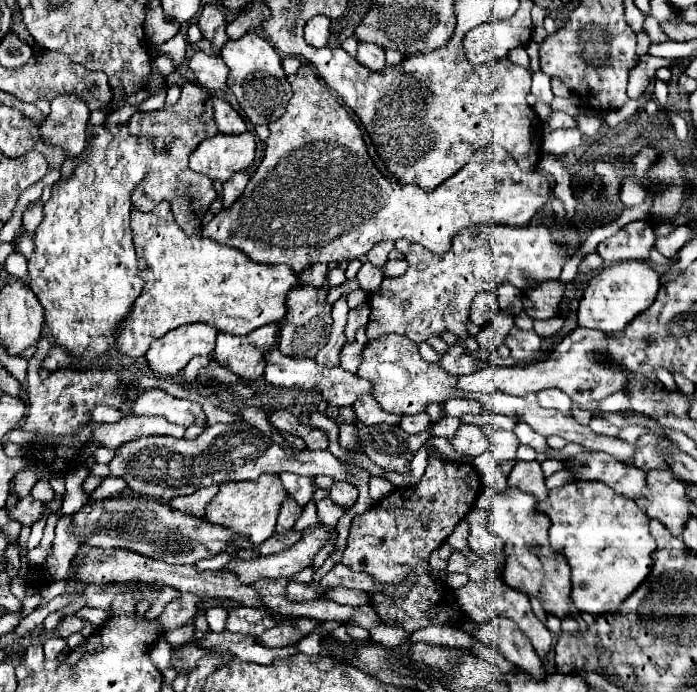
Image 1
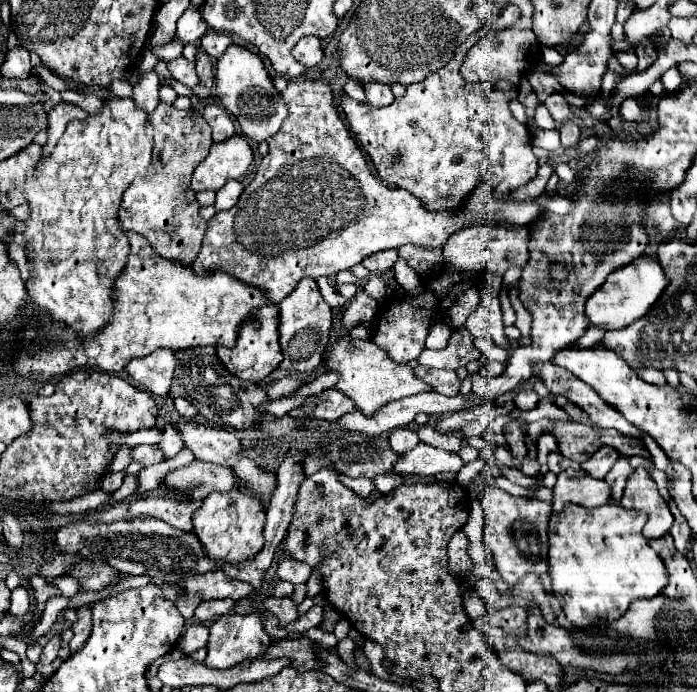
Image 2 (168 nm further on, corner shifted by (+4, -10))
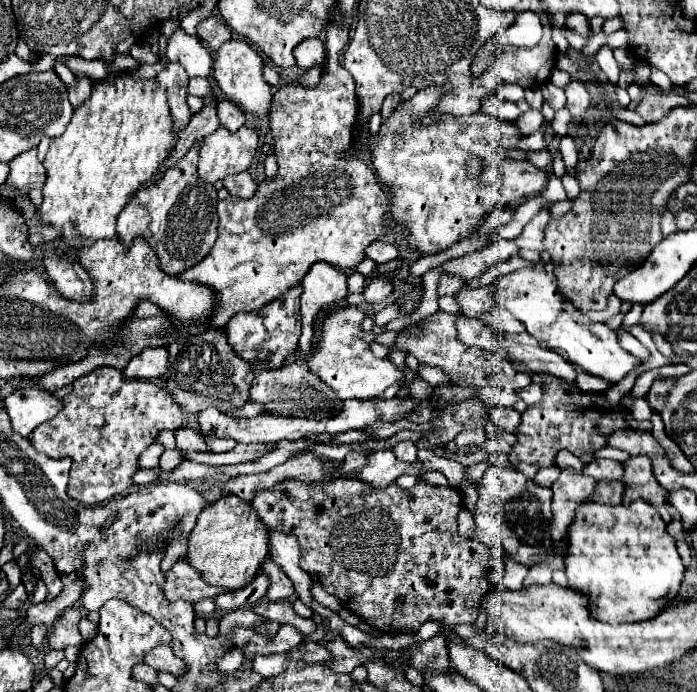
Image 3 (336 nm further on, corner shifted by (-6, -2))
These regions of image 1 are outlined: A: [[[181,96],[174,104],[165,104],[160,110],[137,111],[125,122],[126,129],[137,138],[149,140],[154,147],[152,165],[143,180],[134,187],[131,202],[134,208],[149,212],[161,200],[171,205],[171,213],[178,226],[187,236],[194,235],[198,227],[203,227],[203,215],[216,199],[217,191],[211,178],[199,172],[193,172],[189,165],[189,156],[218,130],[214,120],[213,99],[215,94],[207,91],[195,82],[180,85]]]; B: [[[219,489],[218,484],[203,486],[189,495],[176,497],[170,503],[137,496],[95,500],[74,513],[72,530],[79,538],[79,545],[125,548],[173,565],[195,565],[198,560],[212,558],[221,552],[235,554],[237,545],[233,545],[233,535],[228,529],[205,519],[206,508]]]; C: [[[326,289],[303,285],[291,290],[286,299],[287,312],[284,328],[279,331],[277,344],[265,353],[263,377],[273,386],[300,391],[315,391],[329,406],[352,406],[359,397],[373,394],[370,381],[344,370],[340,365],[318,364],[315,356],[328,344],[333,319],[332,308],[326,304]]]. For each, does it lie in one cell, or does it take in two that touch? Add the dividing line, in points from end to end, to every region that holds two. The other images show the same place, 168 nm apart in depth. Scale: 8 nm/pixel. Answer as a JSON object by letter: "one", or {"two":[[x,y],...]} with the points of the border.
{"A":"one","B":{"two":[[168,505],[180,509],[189,515],[204,518]]},"C":{"two":[[277,344],[277,347],[285,355],[314,358]]}}

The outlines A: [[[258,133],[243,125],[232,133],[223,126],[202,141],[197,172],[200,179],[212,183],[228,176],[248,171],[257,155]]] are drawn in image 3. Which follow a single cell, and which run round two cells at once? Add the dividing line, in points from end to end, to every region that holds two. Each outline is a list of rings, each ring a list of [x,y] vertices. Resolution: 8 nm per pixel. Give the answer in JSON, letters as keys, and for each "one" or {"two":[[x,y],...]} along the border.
{"A":"one"}

